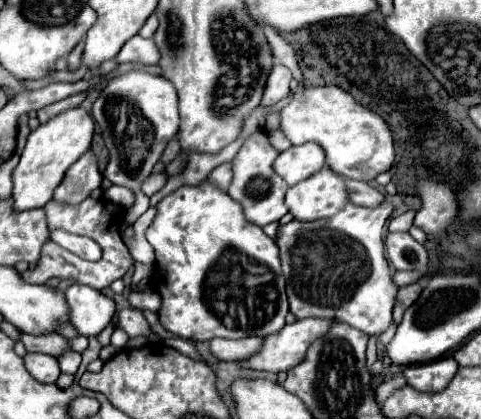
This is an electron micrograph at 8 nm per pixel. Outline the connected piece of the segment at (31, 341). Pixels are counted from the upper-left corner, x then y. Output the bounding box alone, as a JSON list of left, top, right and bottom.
[20,334,70,358]

